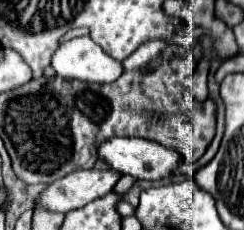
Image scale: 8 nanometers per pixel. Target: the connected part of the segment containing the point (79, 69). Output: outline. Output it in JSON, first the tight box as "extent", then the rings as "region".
{"extent":[51,37,123,83],"region":[[[91,37],[65,41],[55,51],[51,67],[59,77],[91,83],[111,83],[123,73],[121,63],[107,55]]]}

